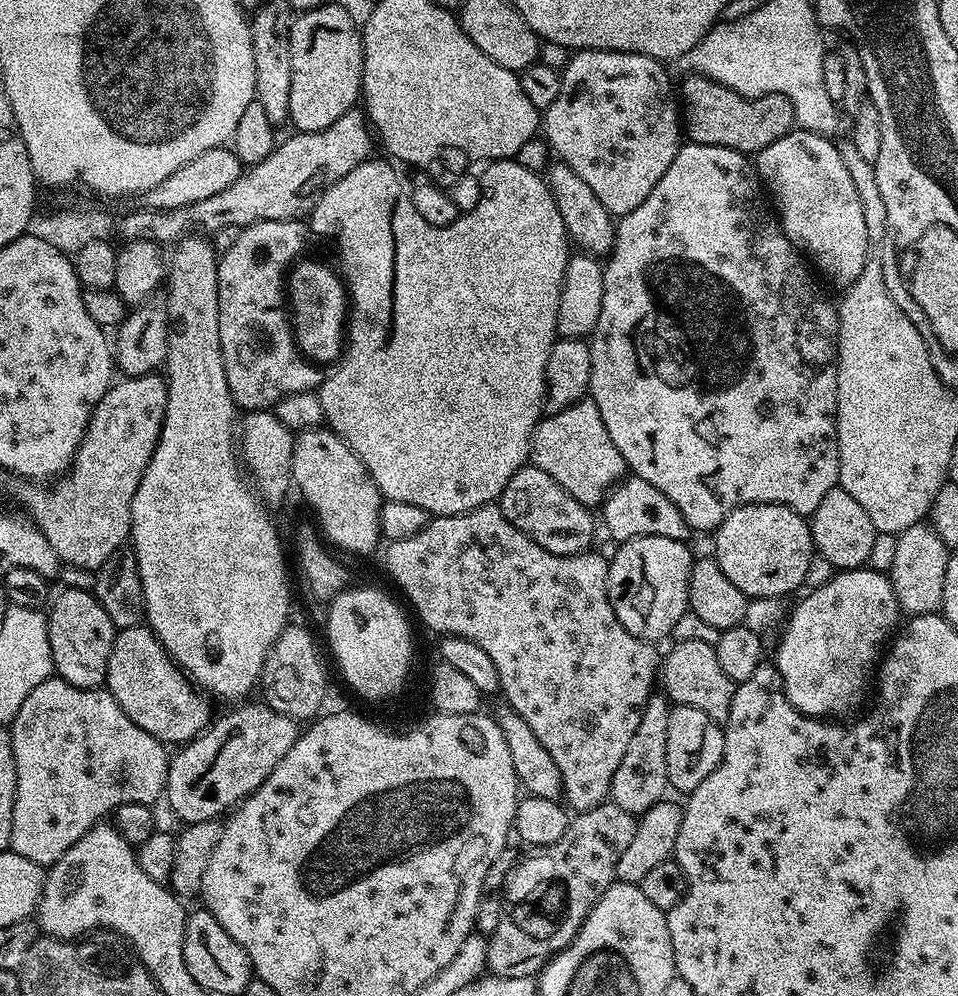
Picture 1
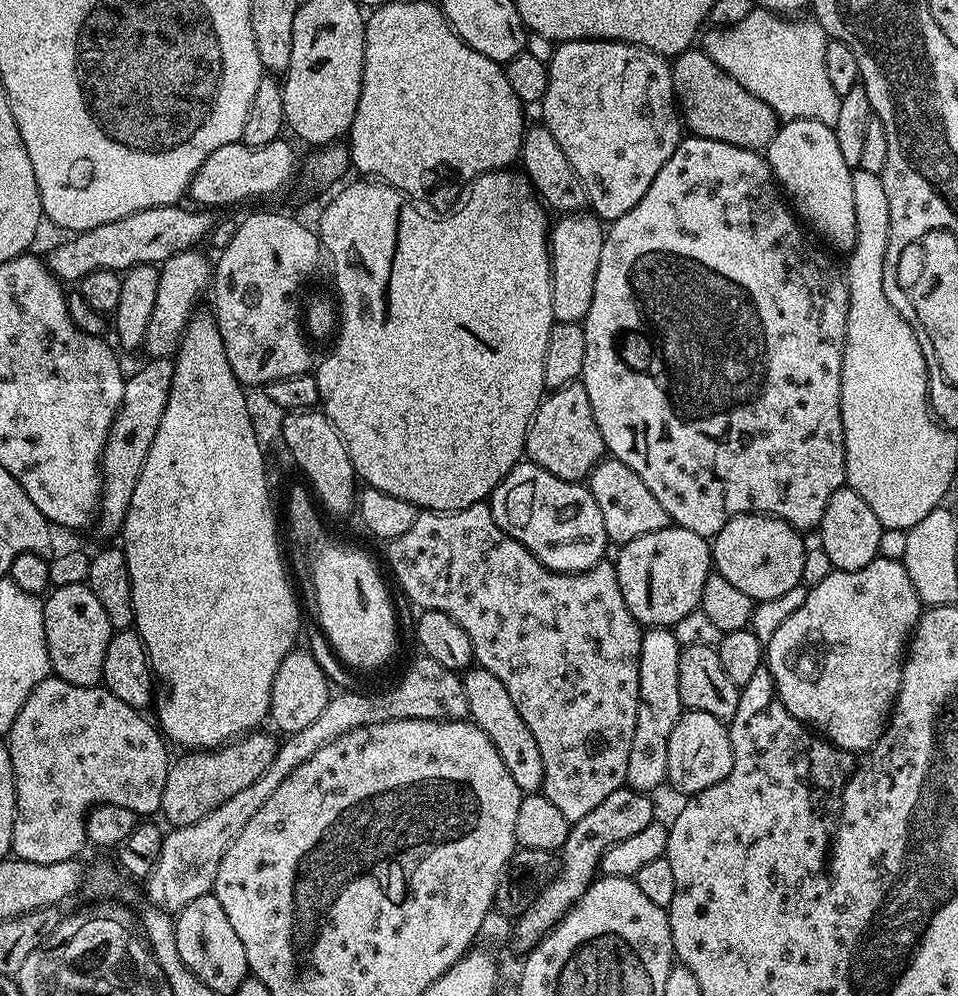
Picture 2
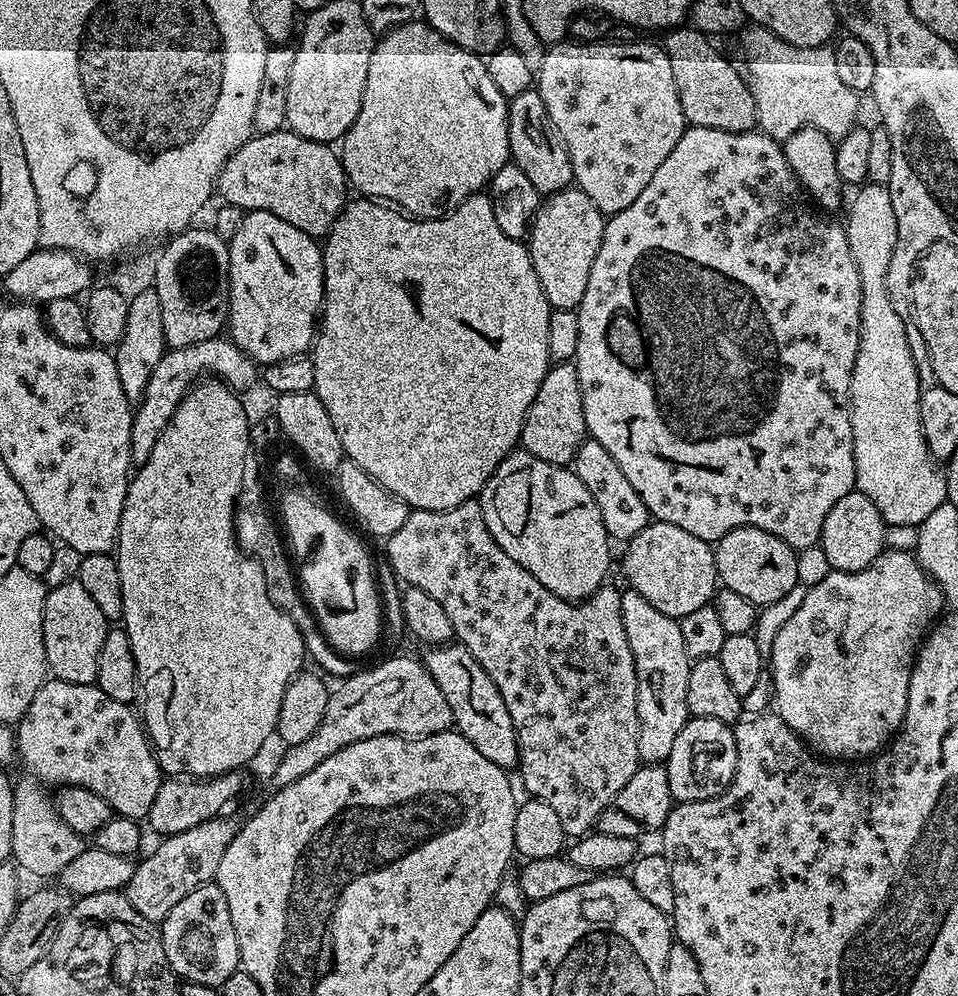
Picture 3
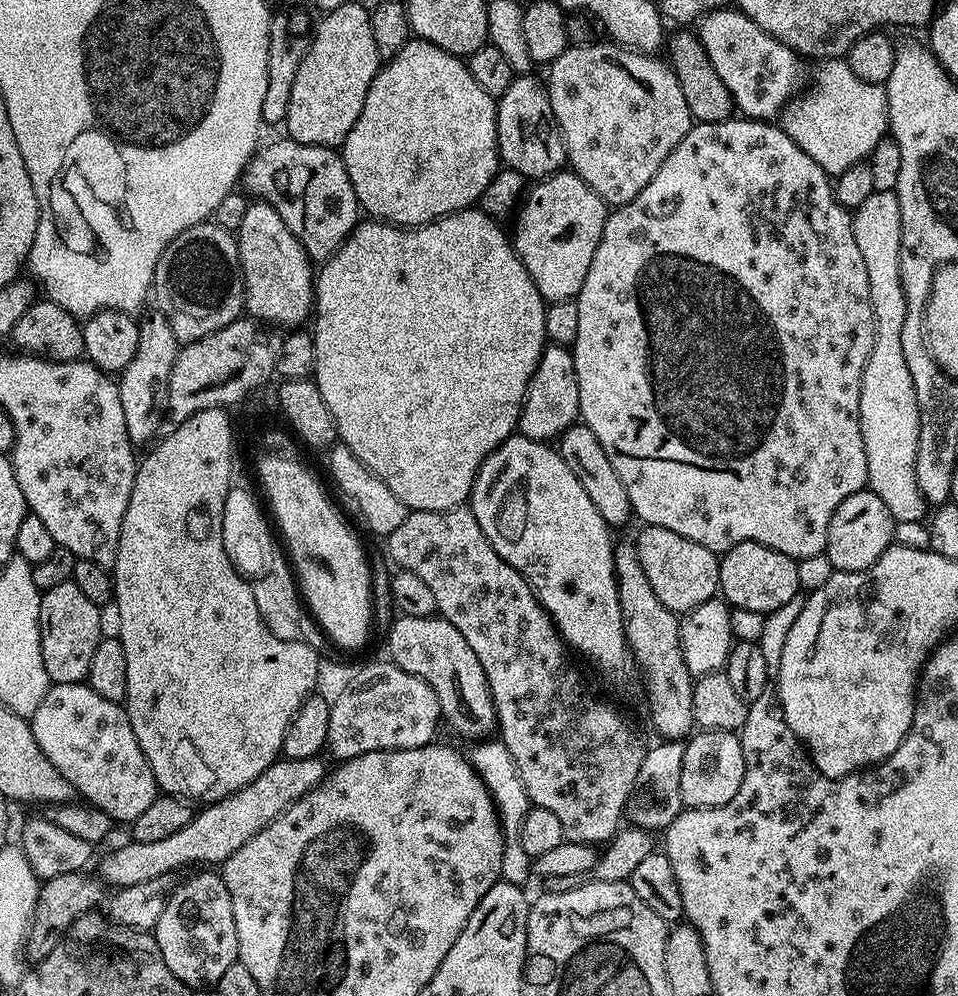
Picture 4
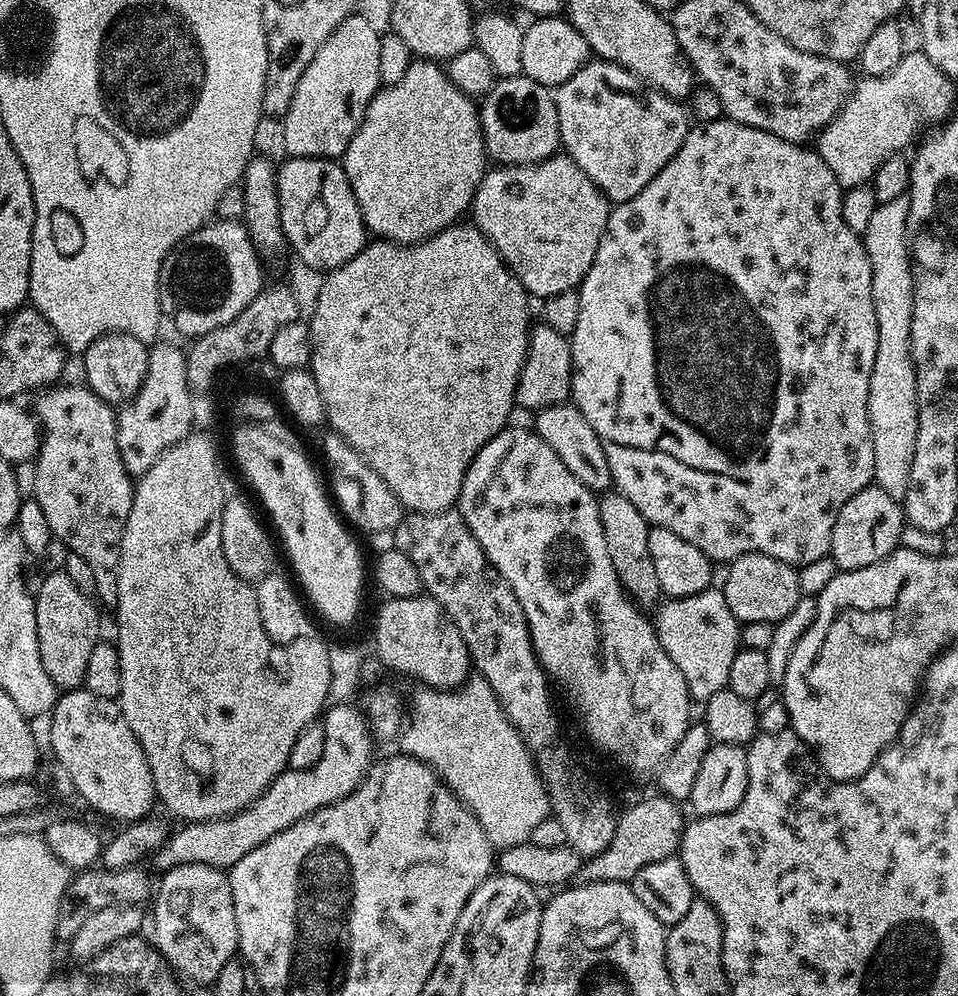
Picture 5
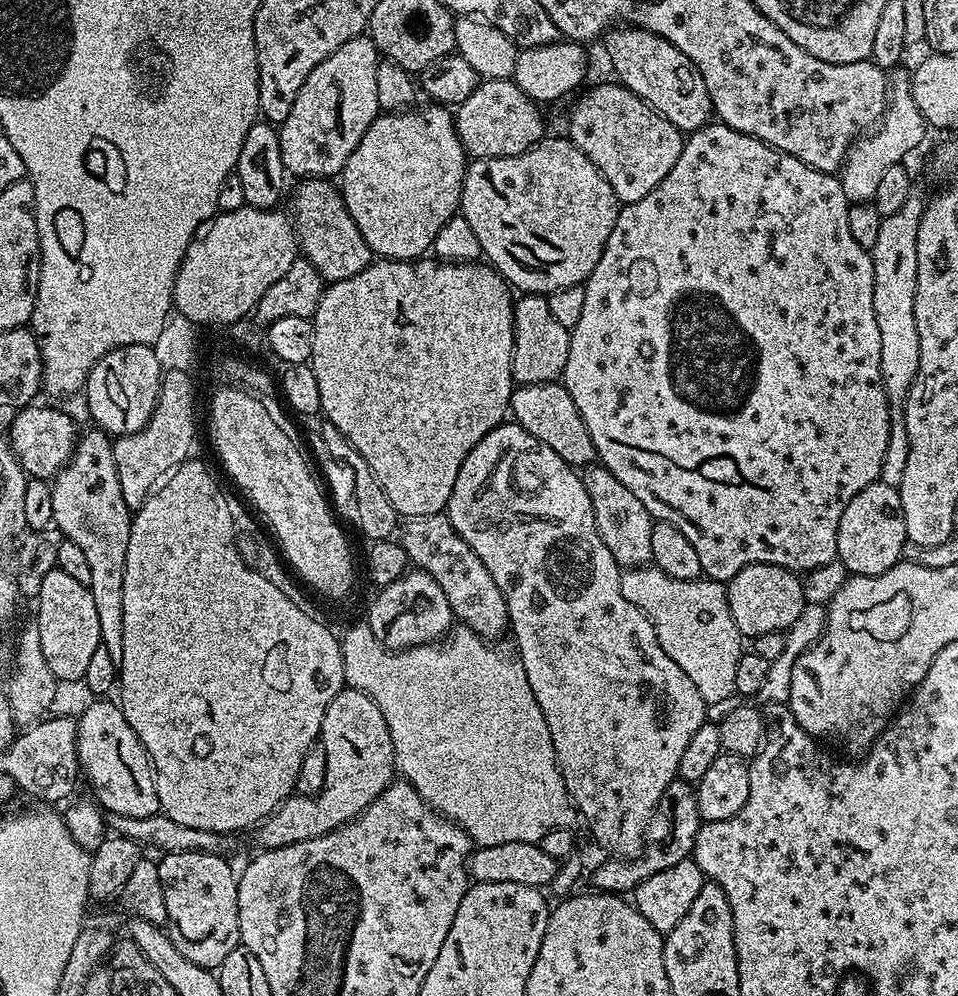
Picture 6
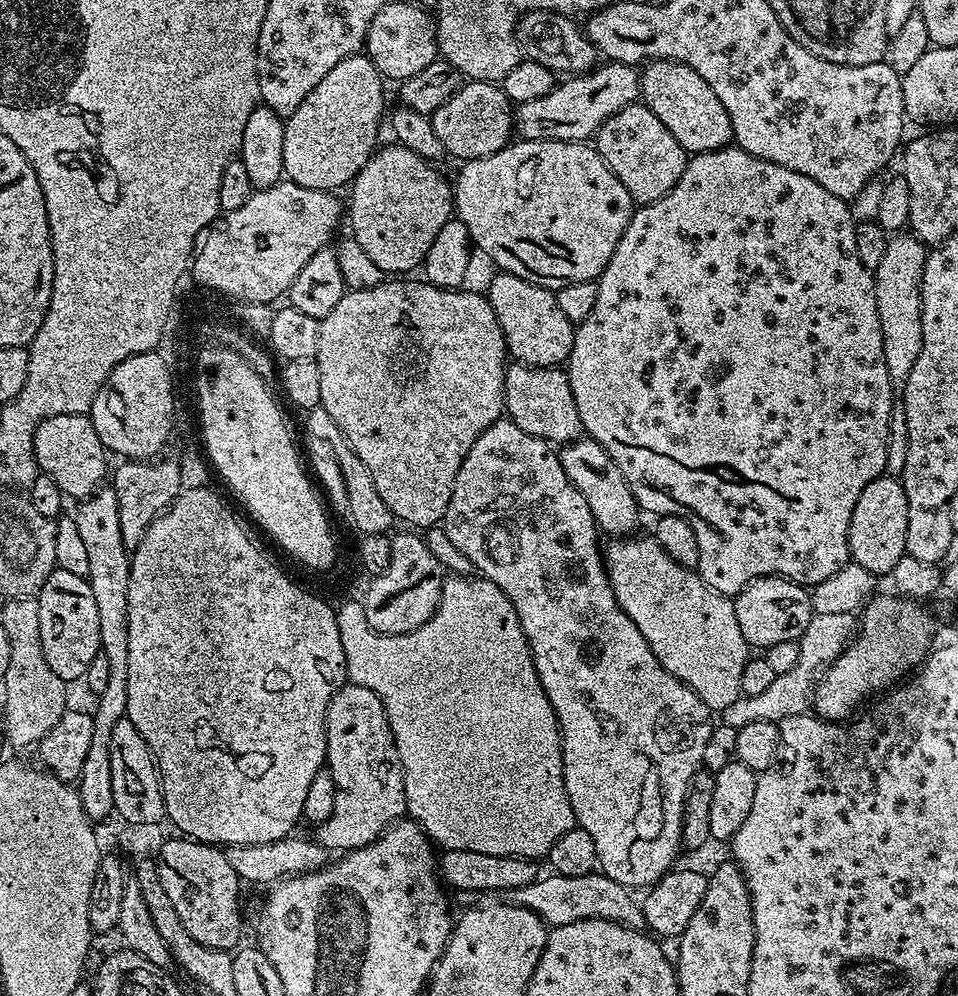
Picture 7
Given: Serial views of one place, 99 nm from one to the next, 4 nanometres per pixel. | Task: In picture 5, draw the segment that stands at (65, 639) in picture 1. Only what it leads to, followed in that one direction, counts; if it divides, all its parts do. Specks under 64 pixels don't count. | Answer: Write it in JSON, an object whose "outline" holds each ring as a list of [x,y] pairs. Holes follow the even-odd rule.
{"outline":[[[52,570],[47,574],[49,576],[41,582],[40,589],[34,592],[38,650],[42,654],[42,666],[46,666],[46,674],[50,674],[57,689],[71,690],[83,685],[90,654],[94,646],[101,643],[100,616],[96,613],[93,597],[82,594],[64,571]]]}

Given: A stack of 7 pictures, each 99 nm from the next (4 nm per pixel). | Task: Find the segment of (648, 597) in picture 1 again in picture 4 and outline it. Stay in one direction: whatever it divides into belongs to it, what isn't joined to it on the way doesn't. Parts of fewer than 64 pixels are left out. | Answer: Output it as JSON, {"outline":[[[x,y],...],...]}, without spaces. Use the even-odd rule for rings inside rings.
{"outline":[[[650,524],[641,529],[634,537],[638,560],[642,562],[642,570],[645,571],[654,594],[658,594],[666,610],[687,614],[717,595],[720,586],[720,561],[717,553],[706,550],[706,546],[698,546],[698,542],[690,542],[690,538],[682,538],[682,534],[674,534],[674,530],[666,530],[662,526]]]}

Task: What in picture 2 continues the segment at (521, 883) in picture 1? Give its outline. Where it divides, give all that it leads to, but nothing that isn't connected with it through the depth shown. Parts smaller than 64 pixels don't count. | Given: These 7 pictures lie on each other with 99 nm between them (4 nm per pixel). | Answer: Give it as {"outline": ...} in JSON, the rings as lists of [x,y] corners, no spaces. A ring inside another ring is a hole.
{"outline":[[[622,787],[614,790],[610,798],[598,802],[586,818],[575,821],[568,829],[568,837],[563,848],[558,852],[558,867],[548,883],[539,889],[532,900],[532,905],[514,920],[514,942],[521,950],[532,948],[557,924],[565,912],[569,912],[578,898],[597,879],[600,859],[610,846],[631,838],[641,830],[646,830],[654,822],[652,816],[653,797],[646,792],[635,792],[633,788]]]}

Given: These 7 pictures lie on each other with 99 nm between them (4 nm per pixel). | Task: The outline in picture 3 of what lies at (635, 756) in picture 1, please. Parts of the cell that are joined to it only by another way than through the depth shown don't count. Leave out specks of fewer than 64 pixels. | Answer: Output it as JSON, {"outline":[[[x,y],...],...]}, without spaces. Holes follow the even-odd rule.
{"outline":[[[631,590],[621,591],[622,626],[626,626],[626,638],[630,638],[630,654],[634,654],[634,666],[638,678],[638,754],[644,764],[663,765],[668,759],[670,749],[674,746],[674,738],[678,738],[678,730],[690,718],[686,690],[690,683],[690,670],[693,661],[686,650],[686,642],[682,638],[679,619],[662,614],[642,594]]]}

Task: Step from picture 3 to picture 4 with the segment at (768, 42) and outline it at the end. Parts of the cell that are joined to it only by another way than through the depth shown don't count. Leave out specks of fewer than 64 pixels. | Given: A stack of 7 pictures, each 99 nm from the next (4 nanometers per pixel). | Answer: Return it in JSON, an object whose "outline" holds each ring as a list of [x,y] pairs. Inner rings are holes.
{"outline":[[[847,59],[826,60],[817,68],[820,69],[816,72],[816,89],[784,109],[782,127],[829,177],[835,178],[850,170],[850,166],[867,161],[874,146],[885,139],[888,93],[883,84],[862,82],[862,78],[850,70]]]}

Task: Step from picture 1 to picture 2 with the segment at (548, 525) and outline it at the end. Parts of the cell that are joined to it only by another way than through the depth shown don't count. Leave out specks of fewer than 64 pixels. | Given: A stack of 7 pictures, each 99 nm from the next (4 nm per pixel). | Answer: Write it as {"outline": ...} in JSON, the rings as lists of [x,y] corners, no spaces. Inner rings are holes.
{"outline":[[[531,462],[516,464],[506,474],[498,487],[492,491],[490,507],[494,522],[510,538],[522,544],[538,560],[552,572],[585,572],[590,566],[605,559],[610,541],[606,534],[606,526],[602,522],[602,510],[598,510],[598,502],[594,502],[594,494],[583,483],[574,480],[563,480],[546,470],[542,470]]]}

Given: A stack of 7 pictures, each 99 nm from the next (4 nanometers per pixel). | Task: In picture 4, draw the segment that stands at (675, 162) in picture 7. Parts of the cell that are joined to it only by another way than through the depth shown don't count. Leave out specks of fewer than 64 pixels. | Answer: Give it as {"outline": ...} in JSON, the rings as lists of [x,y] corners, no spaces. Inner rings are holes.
{"outline":[[[603,43],[580,44],[577,48],[565,47],[563,50],[557,51],[555,60],[547,69],[549,72],[546,87],[550,106],[554,110],[556,125],[560,128],[560,137],[564,140],[567,167],[575,172],[578,178],[582,178],[582,182],[586,182],[586,186],[590,186],[590,190],[594,190],[594,194],[598,194],[598,198],[602,198],[605,204],[619,206],[638,198],[638,194],[642,194],[642,190],[646,190],[650,178],[654,178],[654,174],[658,174],[658,166],[662,166],[662,162],[666,162],[666,158],[670,158],[670,150],[674,150],[674,146],[678,146],[678,142],[682,142],[682,138],[686,138],[686,134],[691,130],[694,121],[689,107],[686,106],[686,99],[685,95],[682,94],[679,78],[664,60],[664,64],[659,60],[661,58],[659,55],[635,52],[632,48],[626,48],[622,44]]]}

